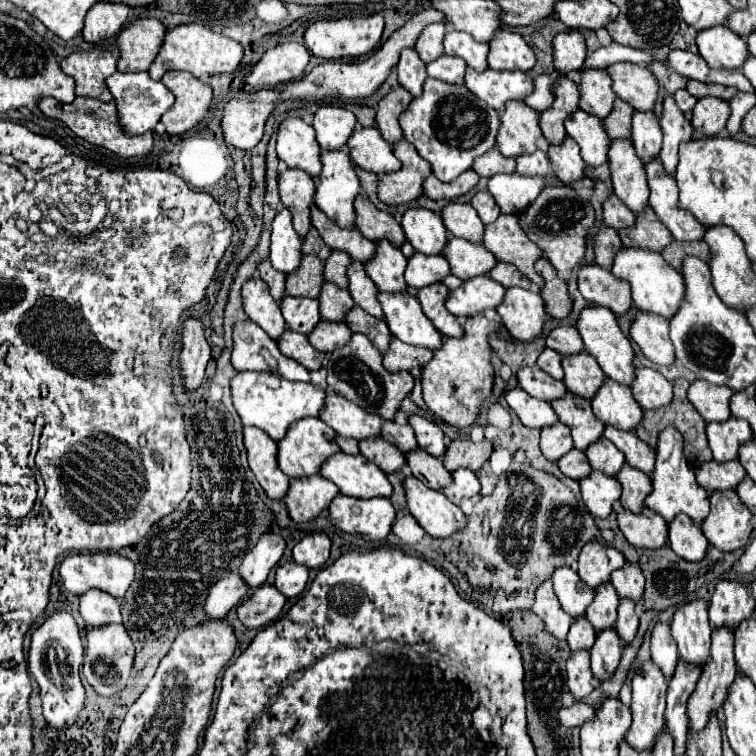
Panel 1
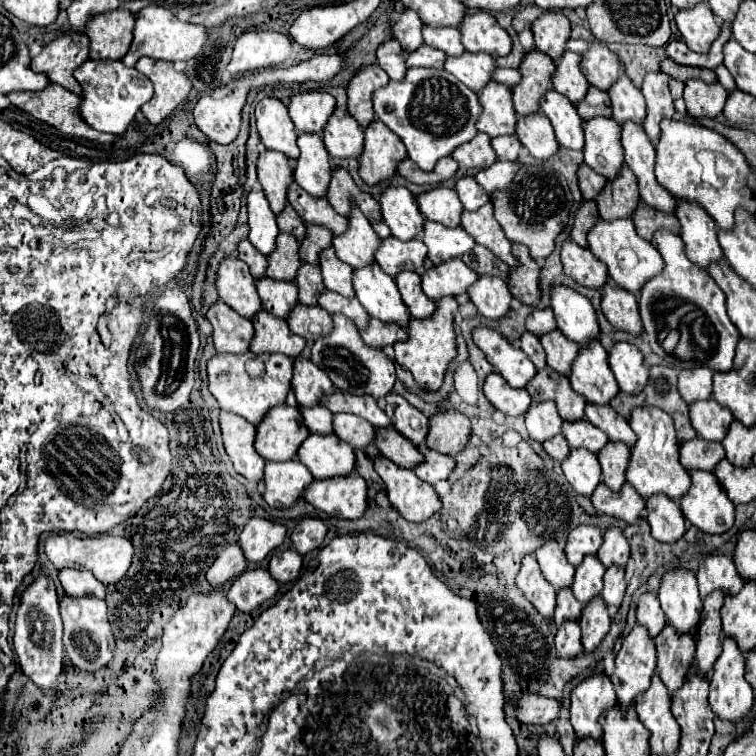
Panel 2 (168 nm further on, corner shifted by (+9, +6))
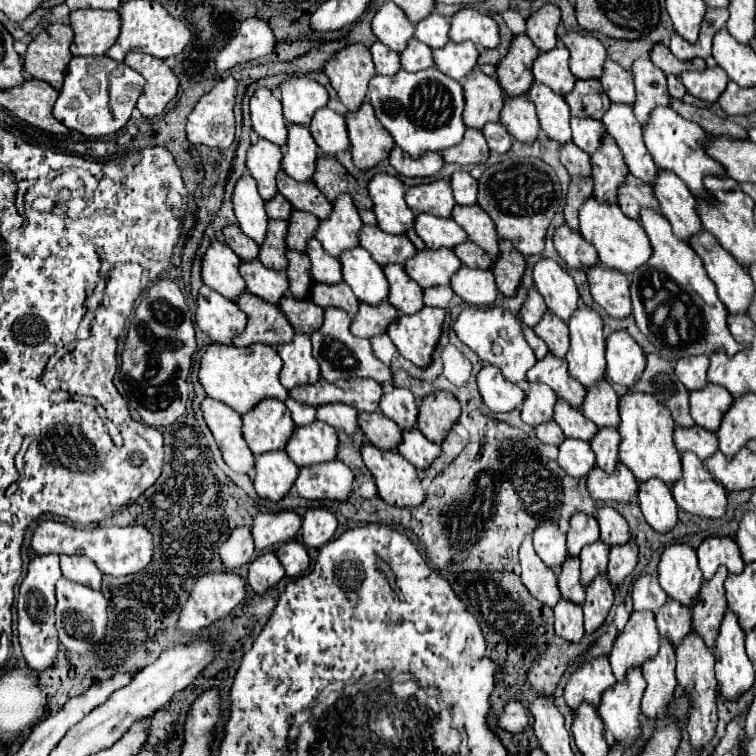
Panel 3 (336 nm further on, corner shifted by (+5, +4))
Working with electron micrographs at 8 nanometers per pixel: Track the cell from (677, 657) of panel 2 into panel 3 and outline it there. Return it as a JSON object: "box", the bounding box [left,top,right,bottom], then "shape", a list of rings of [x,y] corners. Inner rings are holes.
{"box":[656,599,692,647],"shape":[[[668,599],[666,607],[658,611],[656,623],[660,637],[668,639],[674,647],[678,647],[684,641],[684,637],[692,631],[692,613],[684,607],[678,607],[678,603],[674,603],[672,599]]]}

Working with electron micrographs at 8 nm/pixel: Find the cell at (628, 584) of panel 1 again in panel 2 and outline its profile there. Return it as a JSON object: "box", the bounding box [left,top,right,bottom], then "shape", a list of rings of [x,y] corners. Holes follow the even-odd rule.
{"box":[598,527,630,567],"shape":[[[608,527],[602,535],[604,543],[598,549],[598,559],[610,567],[610,565],[626,565],[628,557],[630,557],[630,547],[626,537],[622,535],[622,531],[618,527]]]}

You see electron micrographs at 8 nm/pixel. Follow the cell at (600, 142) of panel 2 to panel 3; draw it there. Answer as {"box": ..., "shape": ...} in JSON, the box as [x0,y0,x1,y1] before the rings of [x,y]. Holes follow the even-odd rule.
{"box":[570,117,606,155],"shape":[[[572,117],[570,125],[572,125],[572,141],[588,155],[594,155],[594,151],[598,151],[602,145],[602,135],[606,135],[604,123],[590,117],[586,119]]]}

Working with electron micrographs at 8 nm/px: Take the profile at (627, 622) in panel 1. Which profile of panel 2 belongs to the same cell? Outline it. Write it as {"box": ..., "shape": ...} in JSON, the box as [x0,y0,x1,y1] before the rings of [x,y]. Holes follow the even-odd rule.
{"box":[602,565,626,607],"shape":[[[610,565],[610,569],[606,569],[606,575],[604,575],[602,599],[604,599],[610,607],[620,607],[622,597],[624,597],[624,591],[626,591],[624,567]]]}

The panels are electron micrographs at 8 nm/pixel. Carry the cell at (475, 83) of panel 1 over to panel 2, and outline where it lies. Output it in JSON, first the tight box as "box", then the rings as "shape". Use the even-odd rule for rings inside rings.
{"box":[444,51,496,93],"shape":[[[464,51],[458,57],[448,55],[444,69],[448,73],[452,73],[458,81],[468,85],[472,91],[478,93],[490,81],[492,71],[496,69],[496,61],[488,53],[468,53],[468,51]]]}

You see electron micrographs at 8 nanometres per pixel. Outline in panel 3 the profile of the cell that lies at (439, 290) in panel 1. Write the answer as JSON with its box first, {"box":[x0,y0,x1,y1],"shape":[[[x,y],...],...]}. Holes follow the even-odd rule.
{"box":[384,265,424,313],"shape":[[[390,265],[384,267],[384,275],[390,283],[390,303],[402,311],[402,313],[418,313],[424,307],[422,301],[422,287],[418,287],[418,283],[414,283],[402,265]]]}

